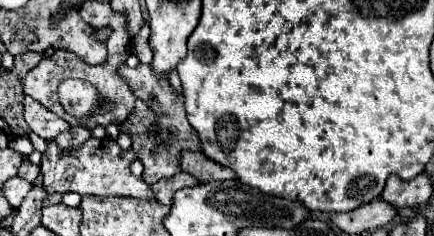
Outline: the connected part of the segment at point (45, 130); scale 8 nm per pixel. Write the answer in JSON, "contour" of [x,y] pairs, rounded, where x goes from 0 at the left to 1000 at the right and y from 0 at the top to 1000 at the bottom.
{"contour":[[[65,407],[55,415],[55,492],[60,492],[69,551],[83,559],[88,576],[97,576],[101,593],[124,585],[143,551],[157,551],[152,508],[143,508],[138,492],[129,492],[124,475],[92,449],[92,432],[83,432],[78,415],[65,415]]]}

